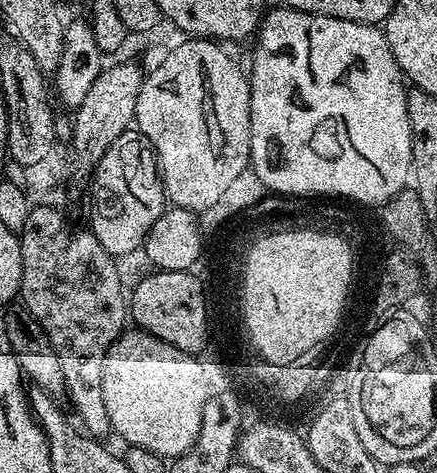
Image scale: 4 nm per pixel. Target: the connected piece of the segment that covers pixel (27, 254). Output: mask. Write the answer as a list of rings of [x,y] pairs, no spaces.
[[[30,207],[28,212],[28,220],[24,224],[24,228],[19,234],[19,243],[21,244],[21,295],[22,305],[26,311],[35,318],[37,324],[45,330],[46,336],[49,336],[49,341],[52,348],[56,350],[56,356],[61,362],[62,375],[65,378],[66,397],[71,398],[71,406],[75,409],[74,417],[81,423],[82,429],[86,431],[90,437],[96,440],[106,439],[106,434],[112,433],[111,421],[109,420],[109,412],[105,412],[105,392],[101,388],[101,372],[105,372],[105,356],[109,352],[111,345],[117,341],[119,335],[124,333],[125,327],[129,322],[129,298],[123,294],[123,278],[119,275],[119,266],[116,259],[109,252],[105,252],[103,245],[97,240],[97,236],[87,228],[84,230],[70,230],[67,227],[67,218],[62,214],[63,210],[56,207]]]

